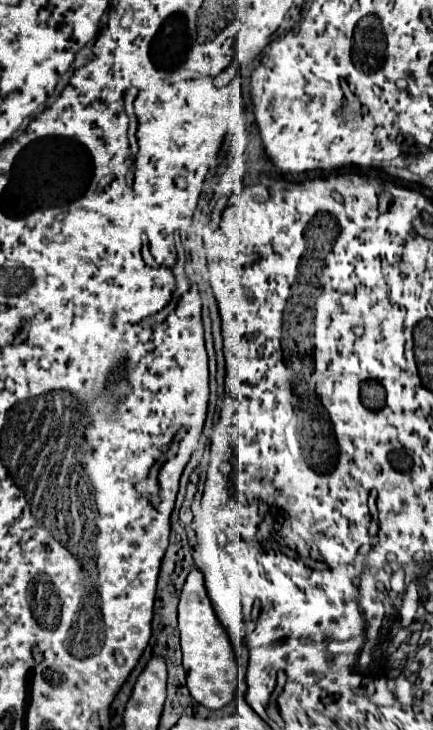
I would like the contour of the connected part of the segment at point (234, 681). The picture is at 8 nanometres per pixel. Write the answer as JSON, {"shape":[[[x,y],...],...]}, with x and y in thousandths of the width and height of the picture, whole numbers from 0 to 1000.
{"shape":[[[446,777],[432,788],[432,796],[418,807],[413,821],[413,867],[418,867],[418,892],[423,892],[423,914],[432,919],[432,941],[441,955],[473,966],[478,971],[520,968],[552,941],[552,911],[538,897],[533,875],[520,859],[506,853],[487,823],[478,818],[469,801],[469,785]]]}

